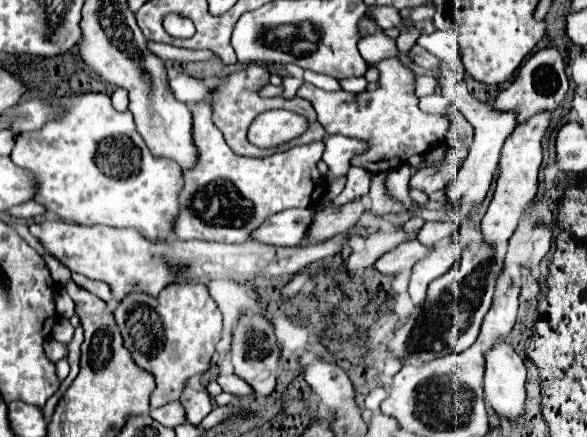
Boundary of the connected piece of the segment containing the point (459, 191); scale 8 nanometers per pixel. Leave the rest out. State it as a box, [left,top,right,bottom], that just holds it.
[442,71,516,211]

